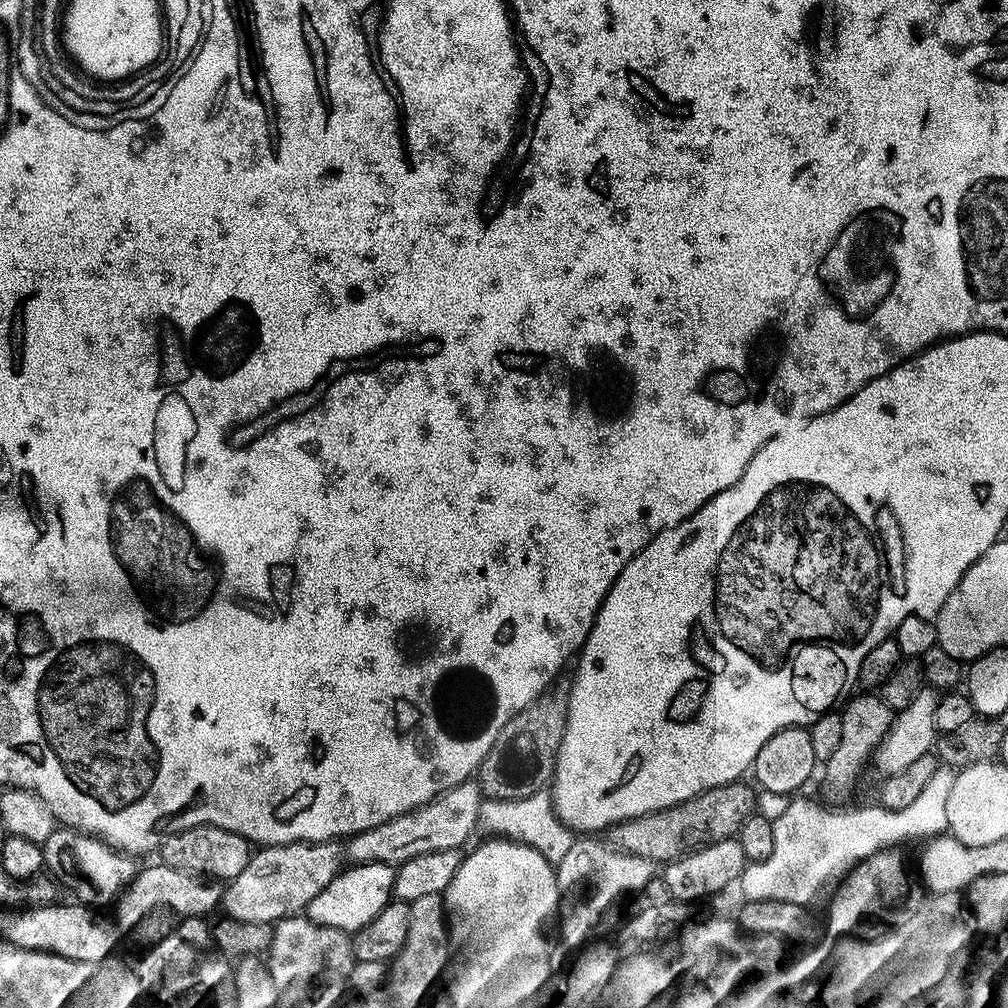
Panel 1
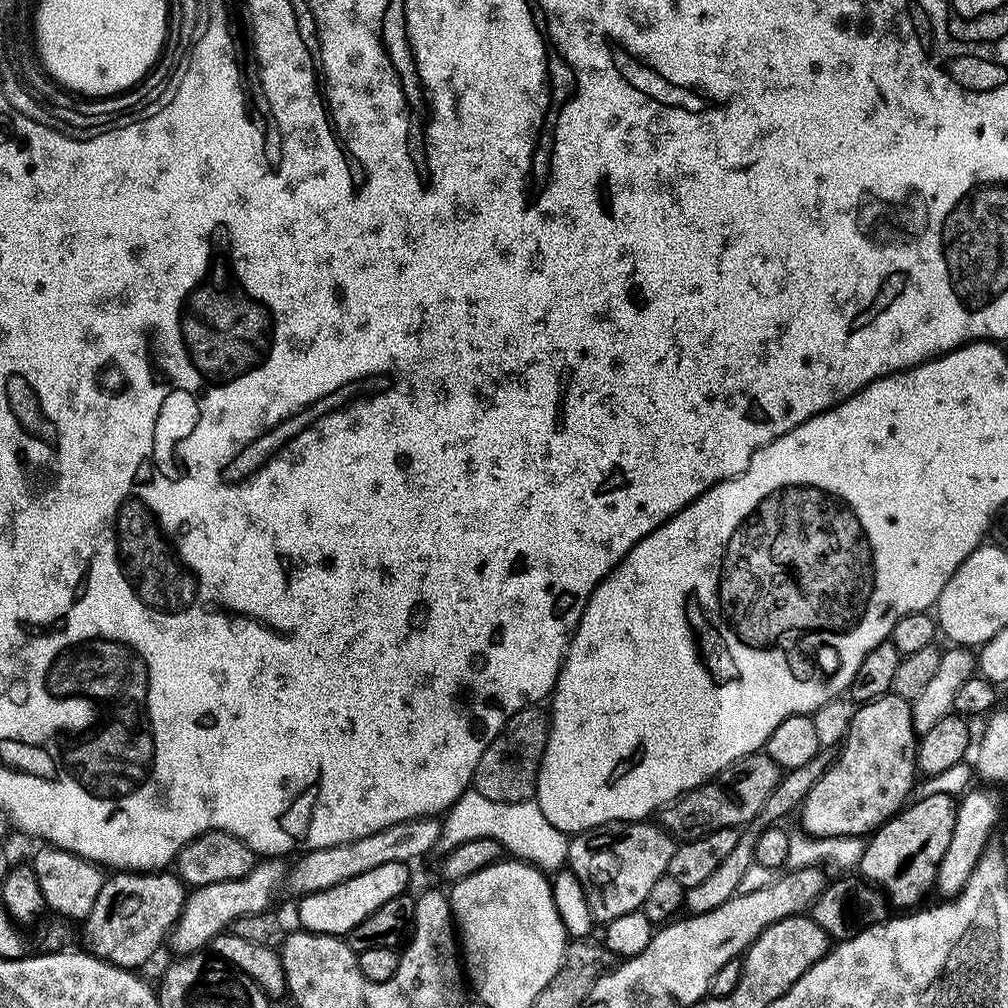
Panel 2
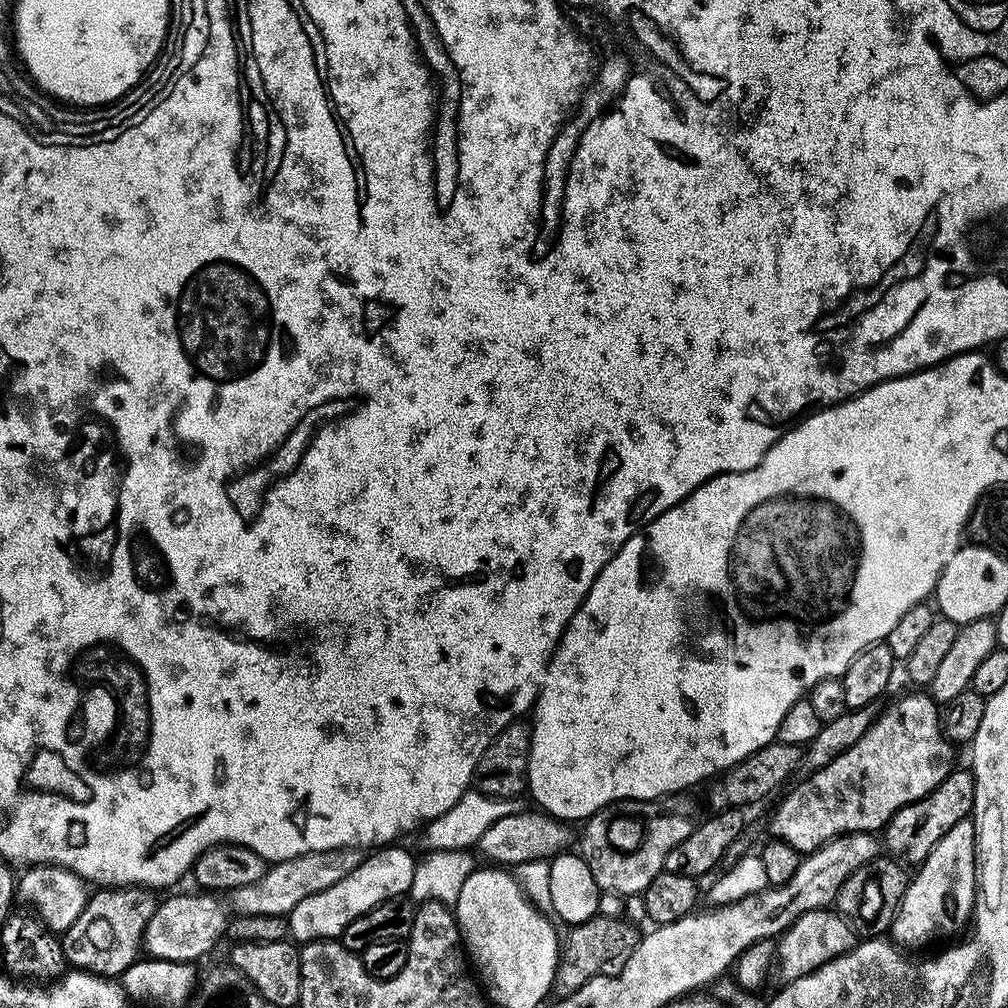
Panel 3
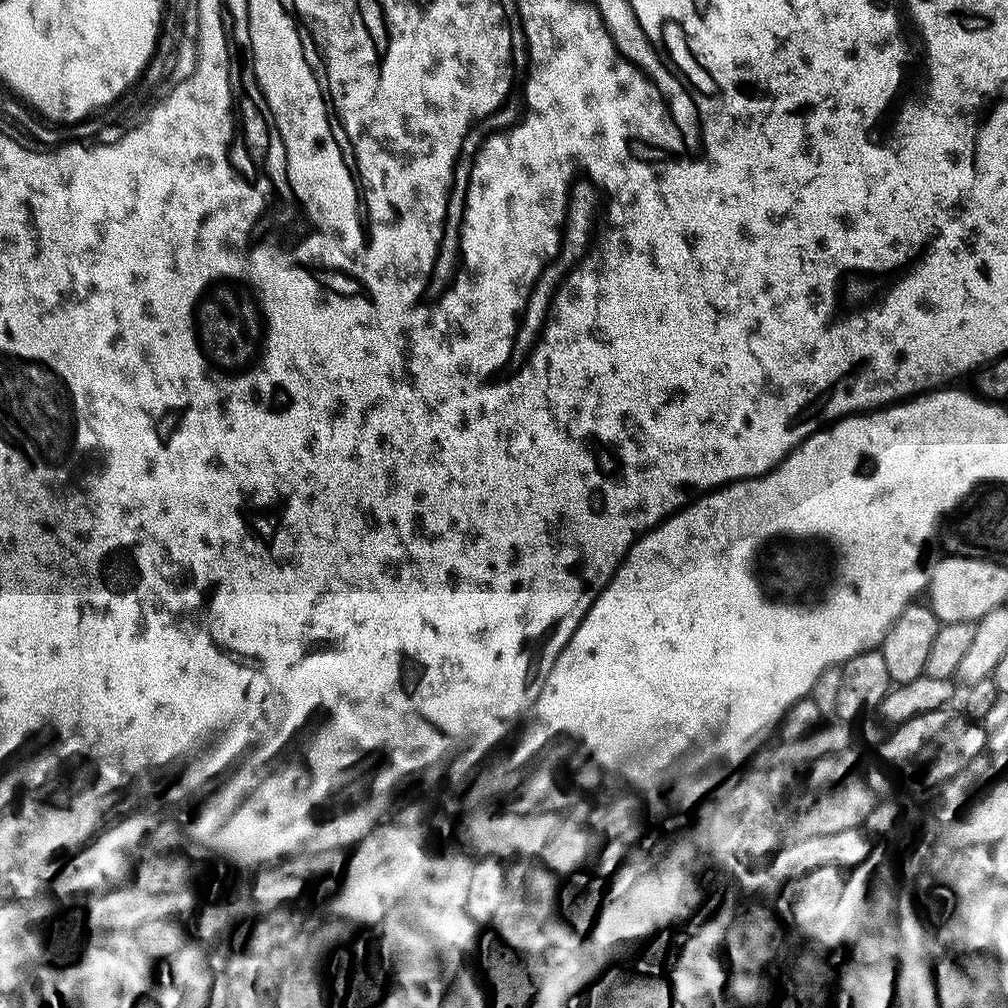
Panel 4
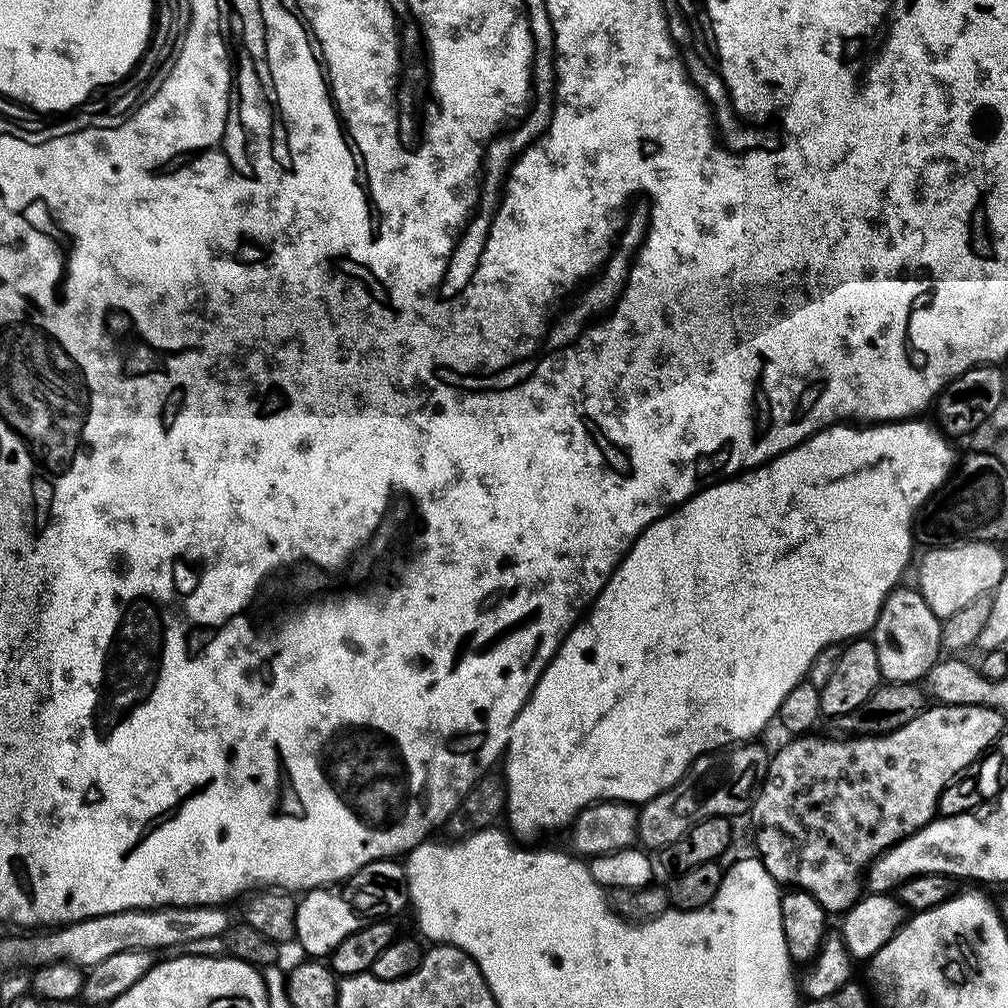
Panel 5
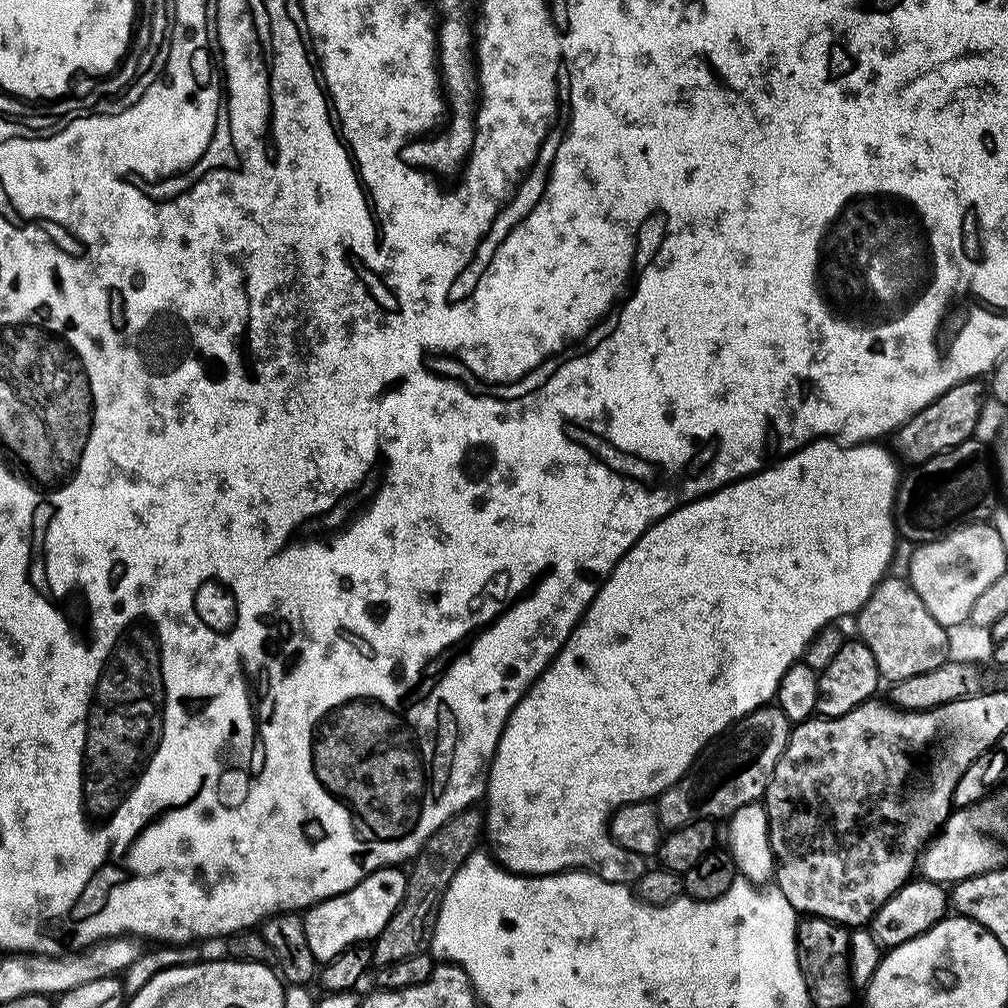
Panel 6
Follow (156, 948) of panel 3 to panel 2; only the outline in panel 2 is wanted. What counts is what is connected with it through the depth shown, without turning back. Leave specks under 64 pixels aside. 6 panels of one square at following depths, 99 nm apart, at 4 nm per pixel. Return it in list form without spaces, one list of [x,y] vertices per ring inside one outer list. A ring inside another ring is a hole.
[[[264,858],[244,877],[195,887],[187,895],[182,914],[168,937],[168,946],[176,952],[174,954],[181,957],[203,951],[215,937],[231,927],[233,920],[267,911],[278,888],[287,879],[288,868],[284,863],[280,858]]]

